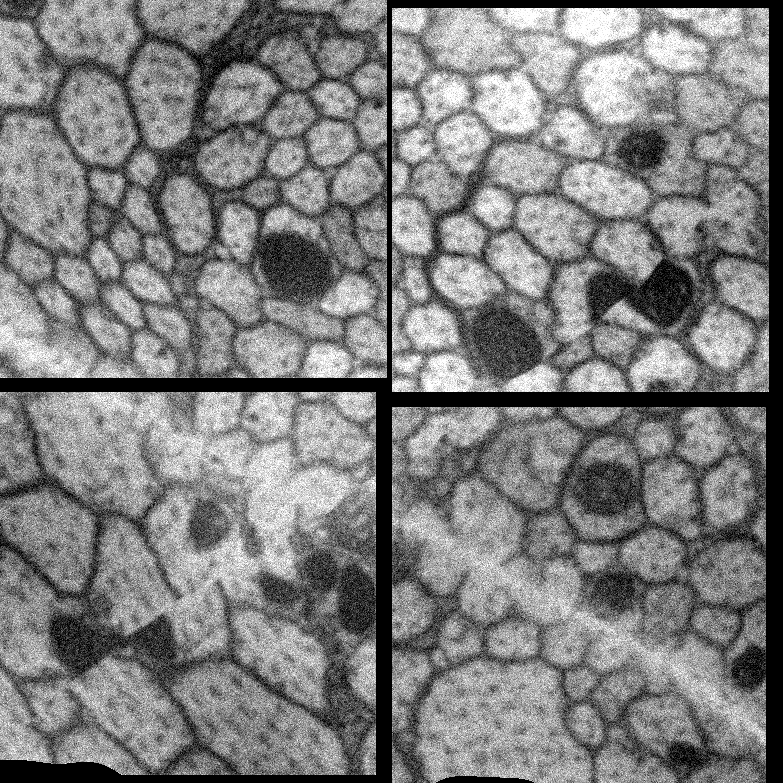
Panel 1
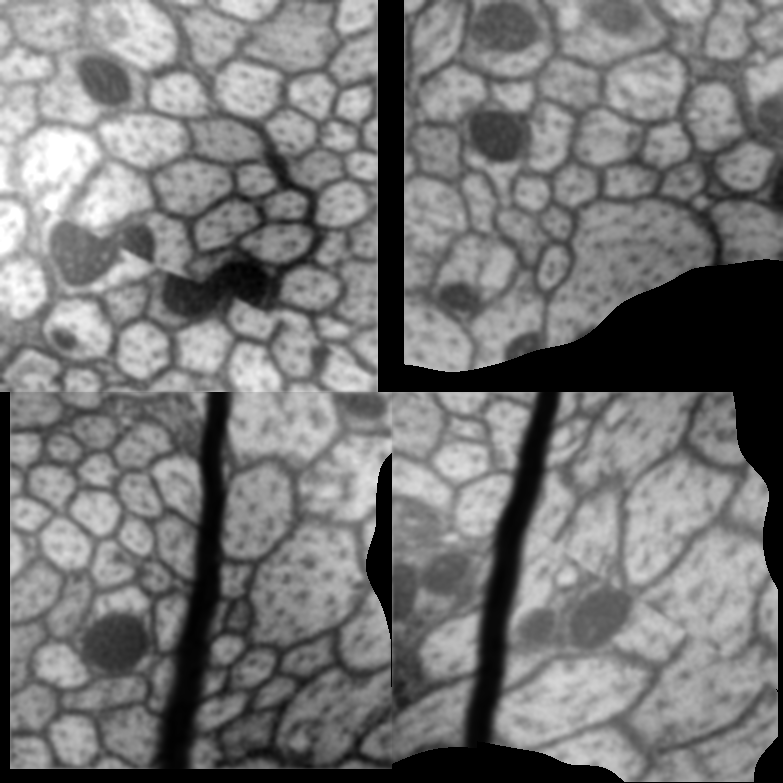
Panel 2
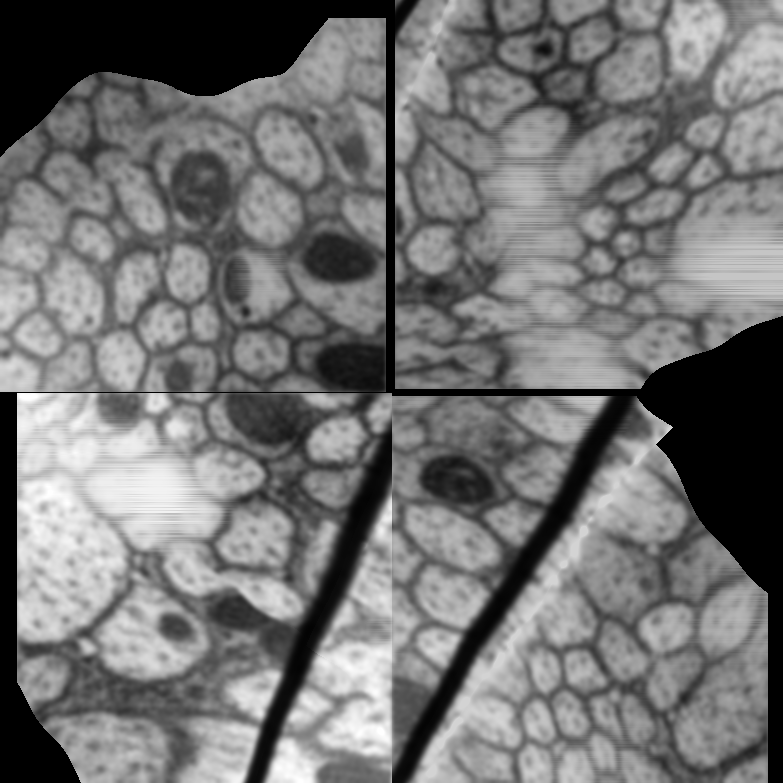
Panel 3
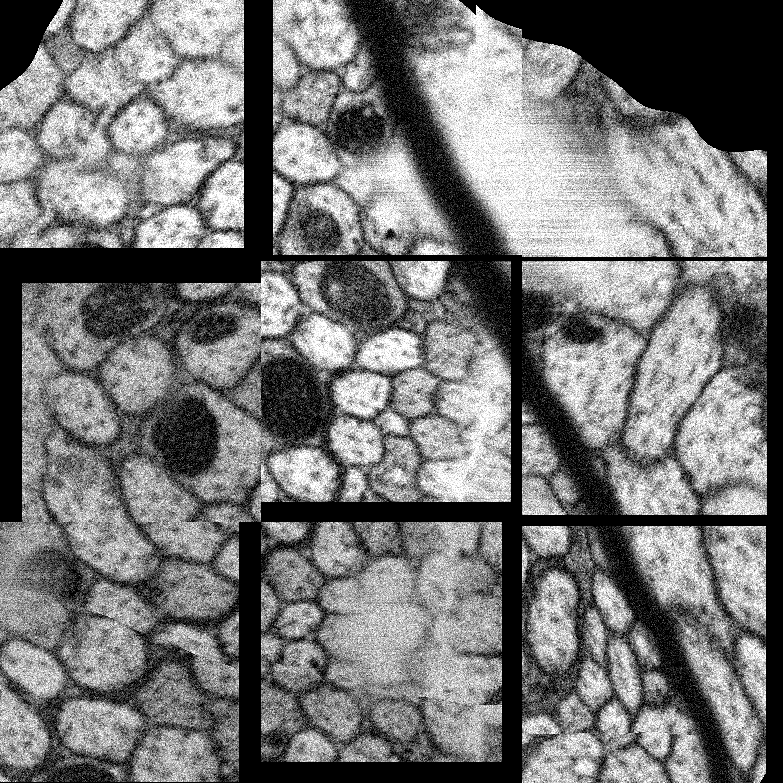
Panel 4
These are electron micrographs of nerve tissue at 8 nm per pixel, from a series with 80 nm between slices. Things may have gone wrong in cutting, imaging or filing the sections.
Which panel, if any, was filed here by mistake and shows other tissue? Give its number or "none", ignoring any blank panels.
none

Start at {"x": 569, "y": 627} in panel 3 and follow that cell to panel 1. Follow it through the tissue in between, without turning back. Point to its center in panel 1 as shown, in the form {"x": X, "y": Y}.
{"x": 442, "y": 94}

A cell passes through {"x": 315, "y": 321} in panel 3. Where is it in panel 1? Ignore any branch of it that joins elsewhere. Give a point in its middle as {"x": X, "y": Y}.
{"x": 610, "y": 342}

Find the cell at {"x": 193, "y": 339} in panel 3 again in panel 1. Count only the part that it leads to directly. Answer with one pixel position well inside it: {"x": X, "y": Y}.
{"x": 653, "y": 439}

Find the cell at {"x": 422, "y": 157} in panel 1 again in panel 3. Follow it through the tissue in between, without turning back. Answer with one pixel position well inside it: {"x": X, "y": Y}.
{"x": 546, "y": 674}

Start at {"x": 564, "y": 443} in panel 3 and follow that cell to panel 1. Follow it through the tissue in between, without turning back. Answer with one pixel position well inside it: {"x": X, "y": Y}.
{"x": 674, "y": 50}

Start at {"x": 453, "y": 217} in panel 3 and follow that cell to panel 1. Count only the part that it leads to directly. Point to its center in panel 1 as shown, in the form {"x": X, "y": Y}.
{"x": 266, "y": 352}

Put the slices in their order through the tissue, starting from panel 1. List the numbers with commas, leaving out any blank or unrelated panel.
1, 2, 4, 3

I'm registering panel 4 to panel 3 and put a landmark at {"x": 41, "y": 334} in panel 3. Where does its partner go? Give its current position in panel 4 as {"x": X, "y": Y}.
{"x": 277, "y": 67}

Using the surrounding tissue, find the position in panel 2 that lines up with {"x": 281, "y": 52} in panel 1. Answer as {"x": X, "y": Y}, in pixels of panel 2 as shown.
{"x": 148, "y": 434}

